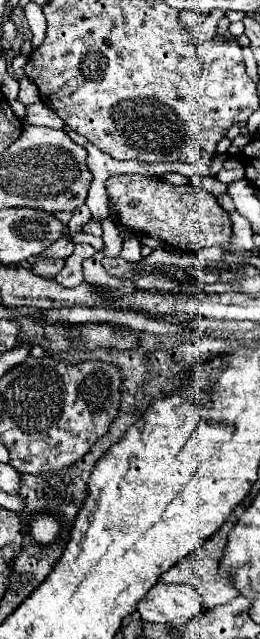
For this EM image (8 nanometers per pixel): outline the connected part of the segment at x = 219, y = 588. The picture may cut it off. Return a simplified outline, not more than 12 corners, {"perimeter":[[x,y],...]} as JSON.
{"perimeter":[[232,515],[220,535],[170,567],[160,579],[198,589],[204,609],[228,603],[238,591],[218,573]]}

